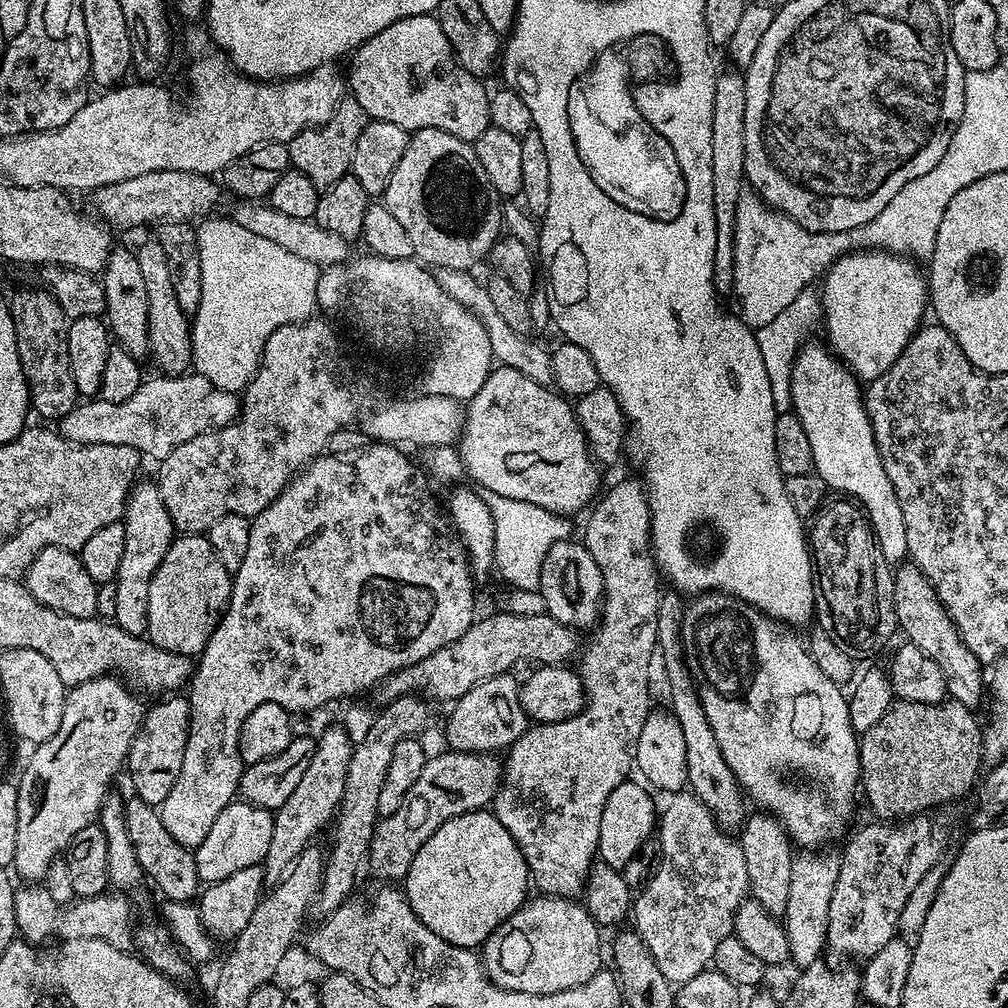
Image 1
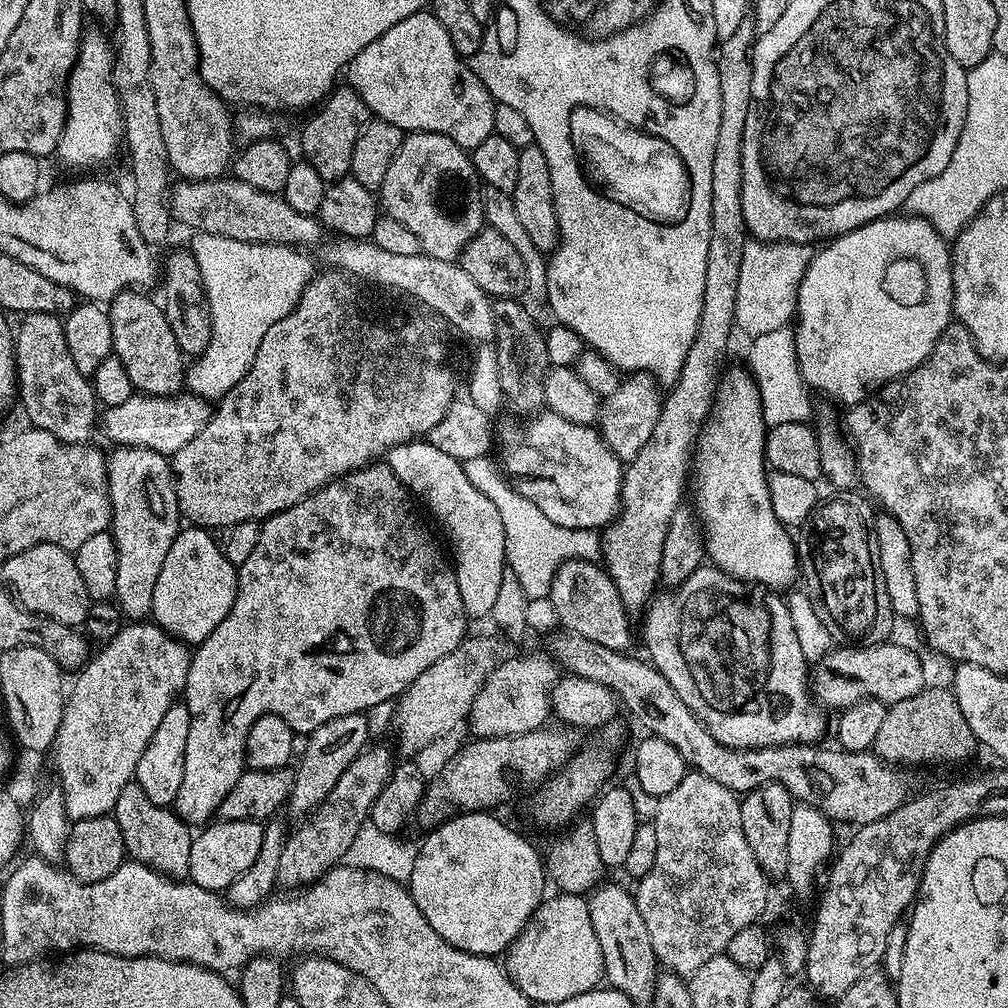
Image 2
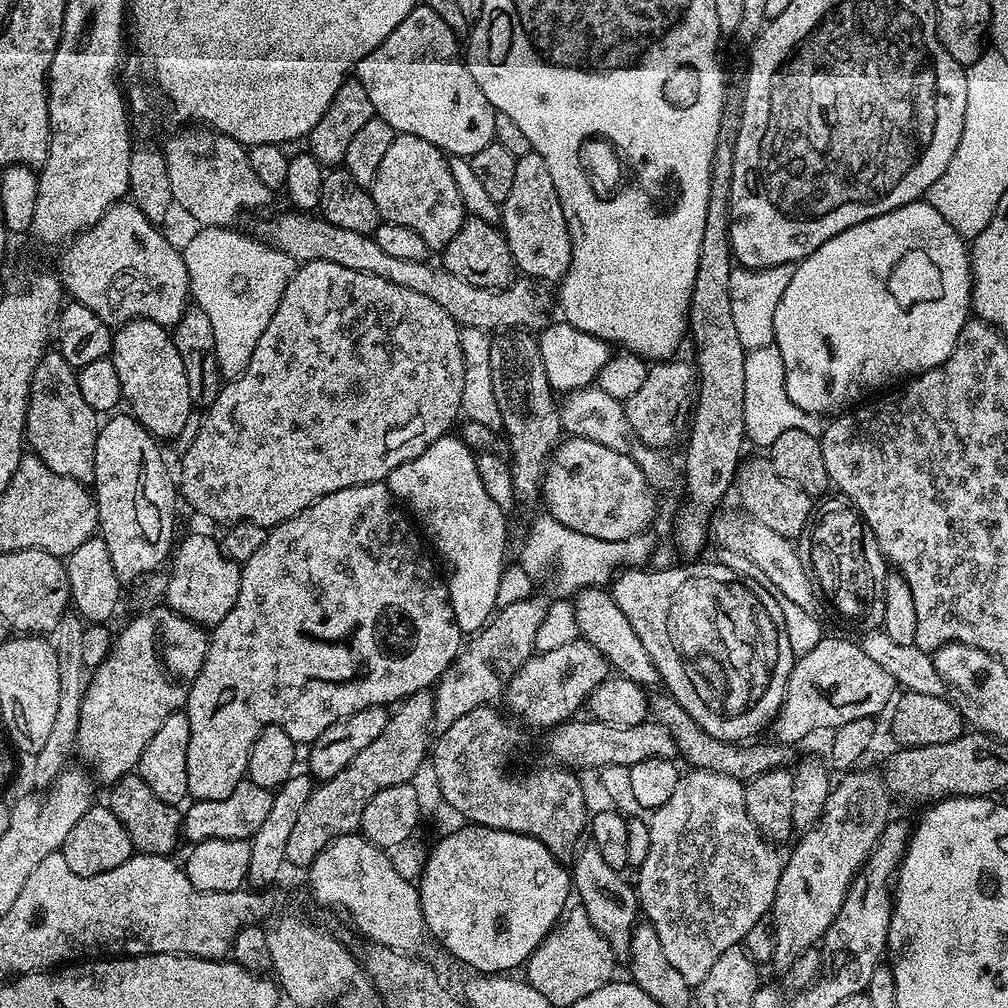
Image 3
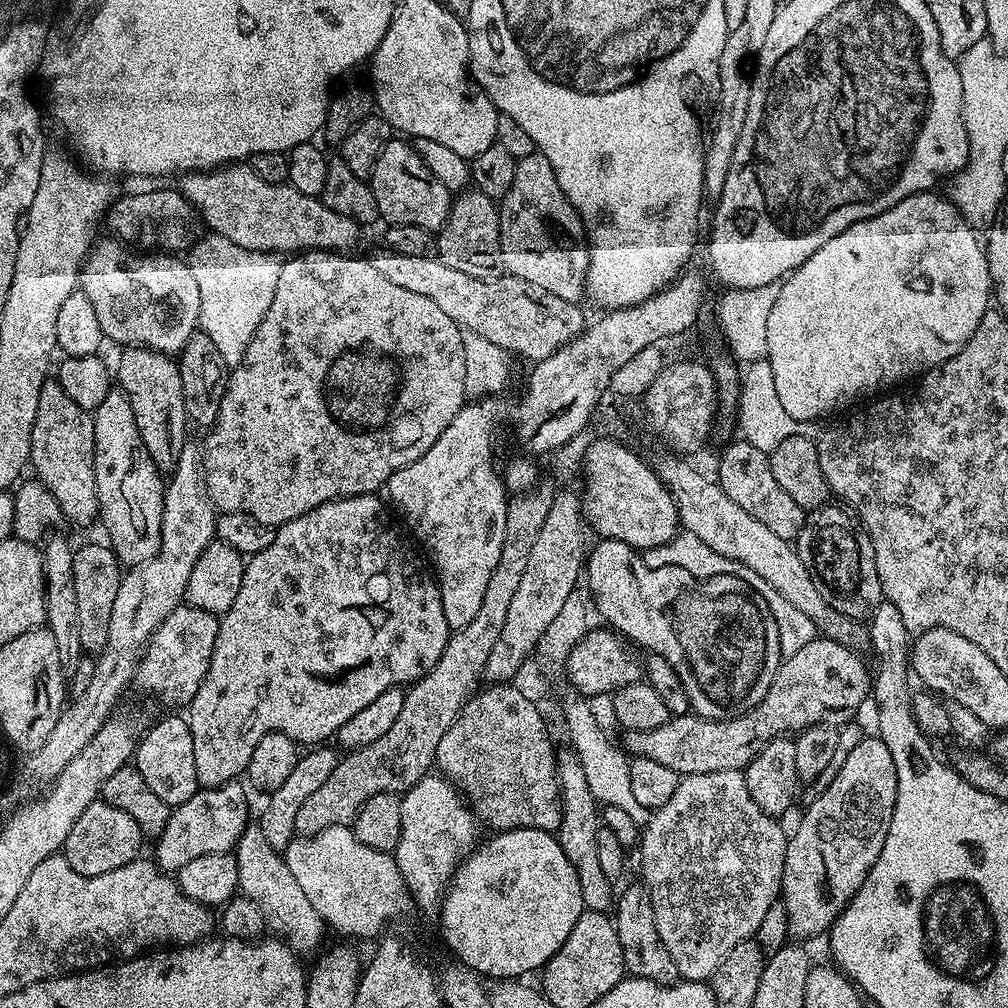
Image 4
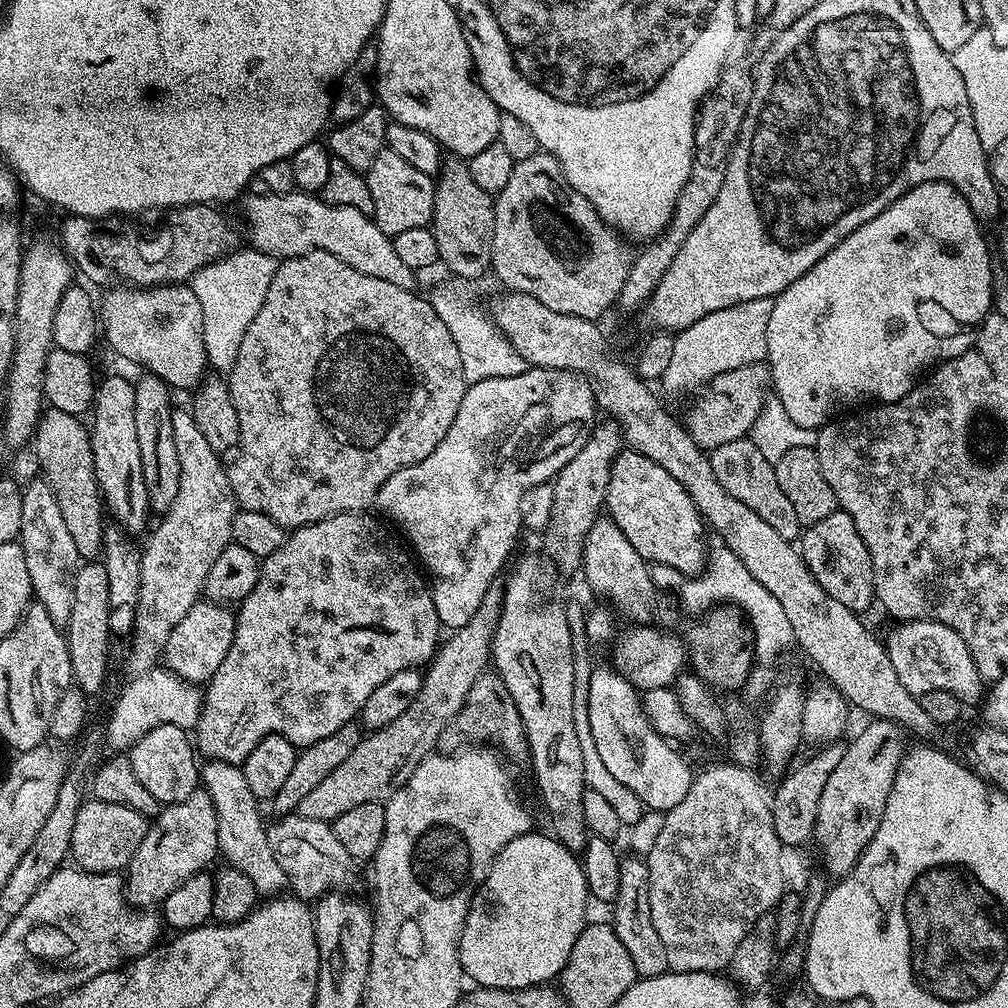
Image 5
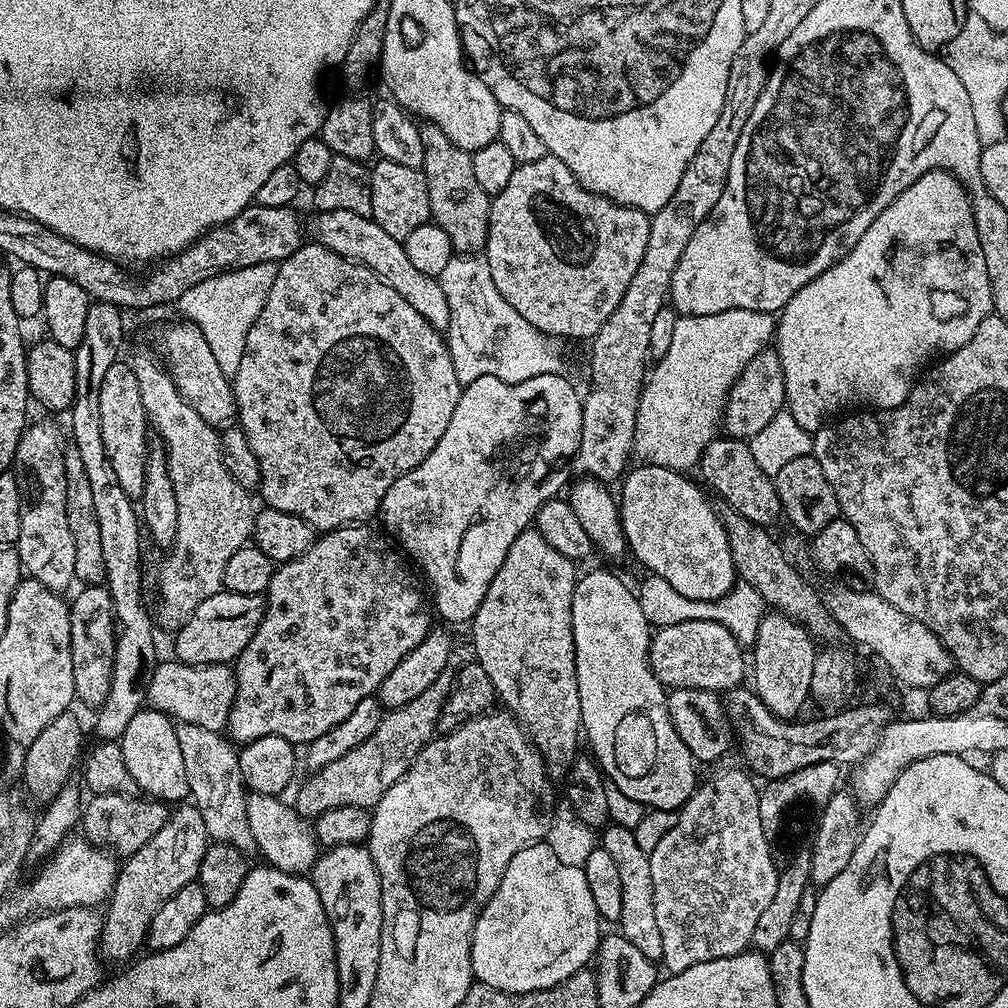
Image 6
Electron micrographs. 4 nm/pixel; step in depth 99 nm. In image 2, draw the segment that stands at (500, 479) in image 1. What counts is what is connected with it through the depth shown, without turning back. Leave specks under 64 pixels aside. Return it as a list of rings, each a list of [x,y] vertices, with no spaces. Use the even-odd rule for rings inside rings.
[[[541,410],[520,424],[498,428],[498,463],[512,488],[522,498],[530,498],[558,526],[607,528],[620,510],[624,468],[599,431],[567,421],[549,410]]]

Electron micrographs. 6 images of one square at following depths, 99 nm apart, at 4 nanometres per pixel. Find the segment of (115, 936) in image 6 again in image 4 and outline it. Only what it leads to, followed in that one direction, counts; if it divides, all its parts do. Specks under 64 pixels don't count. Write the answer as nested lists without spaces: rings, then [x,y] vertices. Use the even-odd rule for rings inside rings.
[[[240,782],[223,784],[220,788],[201,788],[187,802],[175,805],[166,822],[166,830],[155,837],[154,863],[161,872],[175,874],[186,862],[202,858],[202,854],[232,852],[238,838],[250,823],[248,800],[244,797],[245,785]]]

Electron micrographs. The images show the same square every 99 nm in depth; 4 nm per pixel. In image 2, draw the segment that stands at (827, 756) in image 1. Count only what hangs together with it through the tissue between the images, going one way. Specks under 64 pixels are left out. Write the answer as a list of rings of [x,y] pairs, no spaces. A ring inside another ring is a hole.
[[[701,566],[682,582],[680,586],[671,590],[661,591],[652,597],[647,608],[642,613],[644,619],[644,648],[647,659],[674,686],[674,694],[690,706],[690,710],[704,724],[705,730],[718,742],[731,748],[765,748],[779,744],[816,744],[819,736],[824,732],[825,713],[818,707],[817,701],[810,695],[810,664],[805,660],[802,649],[798,646],[798,637],[794,634],[793,623],[790,620],[785,597],[763,586],[739,580],[726,574],[715,566]]]

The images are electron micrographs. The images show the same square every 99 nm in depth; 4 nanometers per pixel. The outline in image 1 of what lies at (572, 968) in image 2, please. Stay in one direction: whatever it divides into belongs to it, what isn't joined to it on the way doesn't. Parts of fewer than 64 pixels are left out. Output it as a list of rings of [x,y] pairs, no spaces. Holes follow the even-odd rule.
[[[546,896],[525,899],[517,912],[510,914],[488,935],[482,945],[482,963],[488,977],[506,990],[522,990],[522,994],[558,994],[558,990],[570,990],[590,982],[594,974],[602,970],[600,964],[601,925],[590,915],[583,903],[567,896]]]

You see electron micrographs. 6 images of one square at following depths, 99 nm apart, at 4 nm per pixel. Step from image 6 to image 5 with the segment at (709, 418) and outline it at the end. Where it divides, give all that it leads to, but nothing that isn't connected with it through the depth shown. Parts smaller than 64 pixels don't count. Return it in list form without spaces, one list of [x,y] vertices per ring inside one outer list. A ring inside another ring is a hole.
[[[773,297],[754,298],[754,302],[738,302],[726,310],[714,310],[706,318],[698,318],[694,326],[675,333],[674,351],[662,385],[668,392],[684,392],[687,388],[703,386],[718,374],[738,370],[738,366],[761,363],[767,357],[766,326],[770,322]]]

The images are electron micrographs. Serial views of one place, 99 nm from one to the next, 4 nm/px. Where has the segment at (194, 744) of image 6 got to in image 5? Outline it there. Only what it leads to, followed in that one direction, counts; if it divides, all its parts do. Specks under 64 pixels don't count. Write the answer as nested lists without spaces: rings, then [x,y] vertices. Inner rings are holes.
[[[208,760],[200,769],[200,782],[203,791],[210,793],[214,802],[218,818],[219,855],[225,856],[228,859],[225,861],[231,867],[242,870],[242,874],[254,882],[261,897],[272,898],[283,893],[289,887],[289,882],[282,866],[278,866],[278,858],[274,858],[266,820],[260,817],[261,805],[250,786],[246,786],[243,767],[221,760]]]

